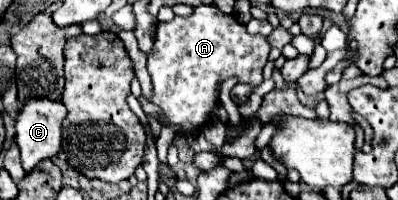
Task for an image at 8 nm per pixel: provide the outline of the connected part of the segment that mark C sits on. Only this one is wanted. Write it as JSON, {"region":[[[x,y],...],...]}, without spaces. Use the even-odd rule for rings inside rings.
{"region":[[[32,99],[28,101],[18,117],[16,117],[16,143],[20,147],[20,155],[22,155],[22,167],[24,171],[32,171],[42,159],[46,157],[54,157],[60,151],[60,143],[62,143],[62,119],[66,117],[66,109],[60,101],[50,101],[50,99]]]}

